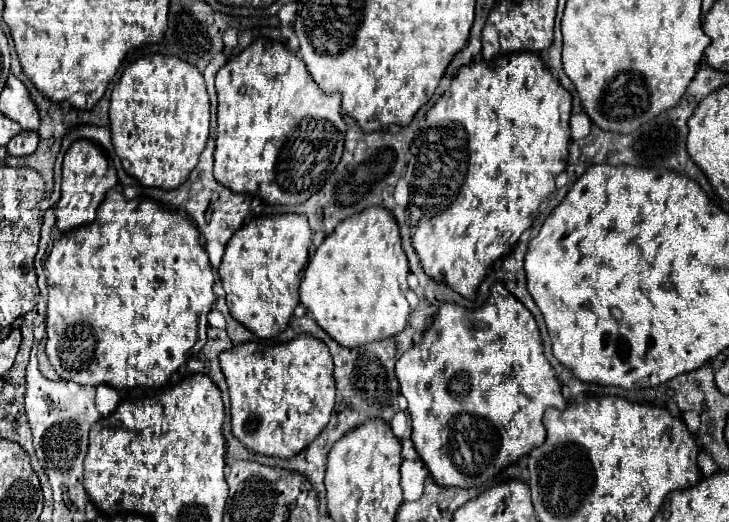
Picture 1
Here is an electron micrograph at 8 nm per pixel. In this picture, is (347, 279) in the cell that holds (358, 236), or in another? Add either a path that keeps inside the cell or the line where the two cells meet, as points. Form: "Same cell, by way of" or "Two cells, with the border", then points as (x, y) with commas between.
Same cell, by way of (357, 260)

